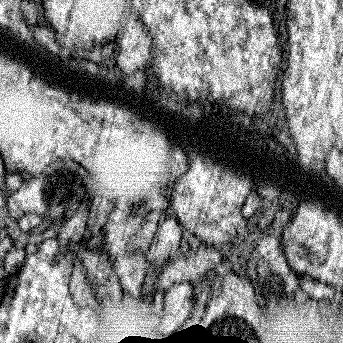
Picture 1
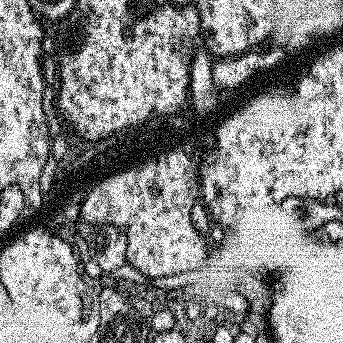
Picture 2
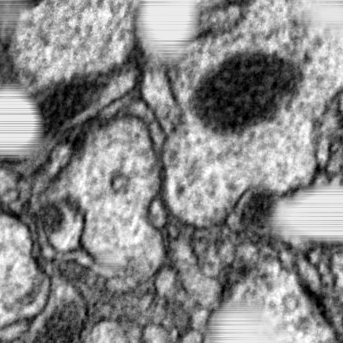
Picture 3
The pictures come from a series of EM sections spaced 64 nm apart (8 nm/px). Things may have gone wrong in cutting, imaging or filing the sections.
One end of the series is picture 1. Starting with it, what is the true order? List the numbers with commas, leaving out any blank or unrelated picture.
1, 3, 2

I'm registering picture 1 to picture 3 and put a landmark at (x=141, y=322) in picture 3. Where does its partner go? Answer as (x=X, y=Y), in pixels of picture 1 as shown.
(x=194, y=277)

